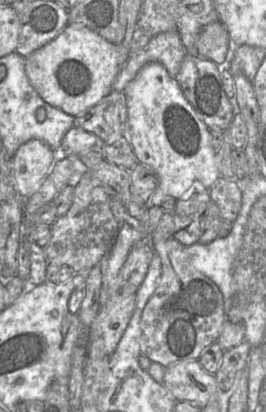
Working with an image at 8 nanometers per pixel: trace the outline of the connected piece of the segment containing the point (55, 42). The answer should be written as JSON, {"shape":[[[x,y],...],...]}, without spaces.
{"shape":[[[67,24],[53,40],[25,58],[25,72],[31,85],[43,101],[76,117],[96,105],[112,91],[112,84],[129,56],[143,49],[152,37],[152,34],[140,32],[136,27],[131,45],[127,48],[108,42],[80,24]]]}

